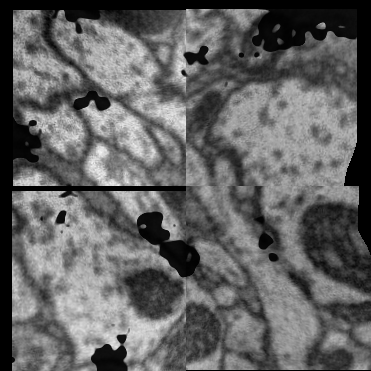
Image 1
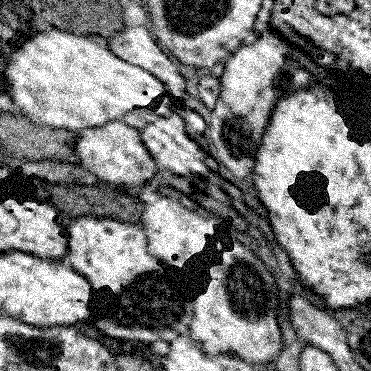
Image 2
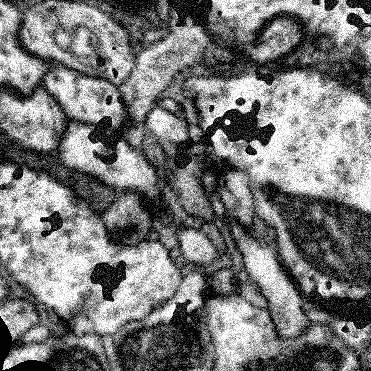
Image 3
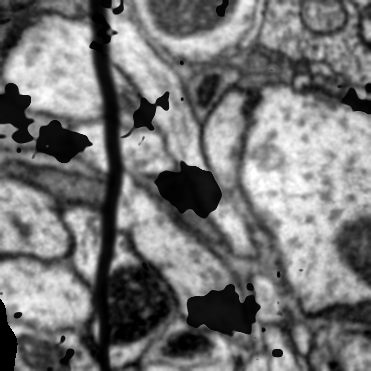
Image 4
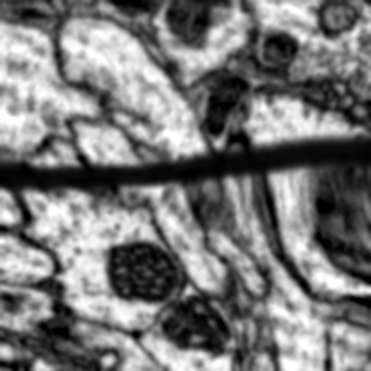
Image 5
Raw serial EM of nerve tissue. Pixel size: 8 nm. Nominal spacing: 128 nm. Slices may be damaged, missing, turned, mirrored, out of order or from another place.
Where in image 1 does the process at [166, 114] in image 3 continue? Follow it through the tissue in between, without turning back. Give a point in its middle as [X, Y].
[166, 142]

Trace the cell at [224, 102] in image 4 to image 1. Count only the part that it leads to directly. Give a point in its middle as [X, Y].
[226, 178]

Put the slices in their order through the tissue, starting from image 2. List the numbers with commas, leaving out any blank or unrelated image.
2, 4, 5, 1, 3

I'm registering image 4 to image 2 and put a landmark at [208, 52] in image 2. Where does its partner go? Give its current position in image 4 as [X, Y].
[205, 54]

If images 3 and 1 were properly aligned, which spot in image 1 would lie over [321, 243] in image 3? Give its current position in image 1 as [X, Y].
[320, 246]

